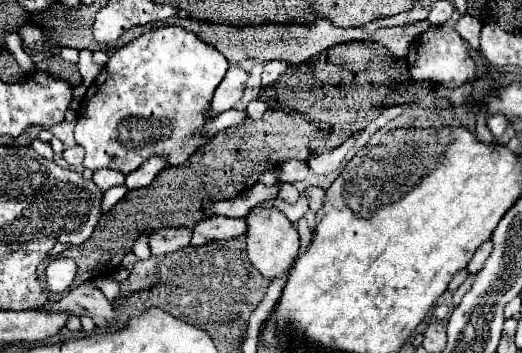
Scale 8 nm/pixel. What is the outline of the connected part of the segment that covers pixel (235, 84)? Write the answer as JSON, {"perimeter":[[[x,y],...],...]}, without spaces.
{"perimeter":[[[231,67],[227,71],[225,79],[221,81],[221,85],[217,87],[217,91],[213,95],[209,117],[217,117],[219,113],[231,109],[237,101],[241,101],[243,91],[247,87],[247,77],[249,77],[249,73],[239,67]]]}

